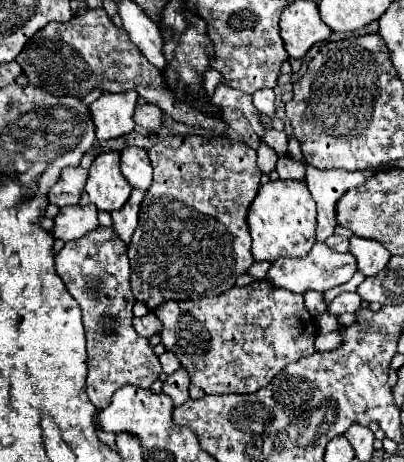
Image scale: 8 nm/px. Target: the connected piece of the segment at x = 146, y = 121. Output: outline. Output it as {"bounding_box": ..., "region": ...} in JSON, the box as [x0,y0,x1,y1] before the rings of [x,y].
{"bounding_box":[134,104,162,132],"region":[[[146,104],[146,106],[138,106],[134,112],[134,122],[142,128],[146,128],[148,132],[156,130],[162,124],[162,110],[154,104]]]}

